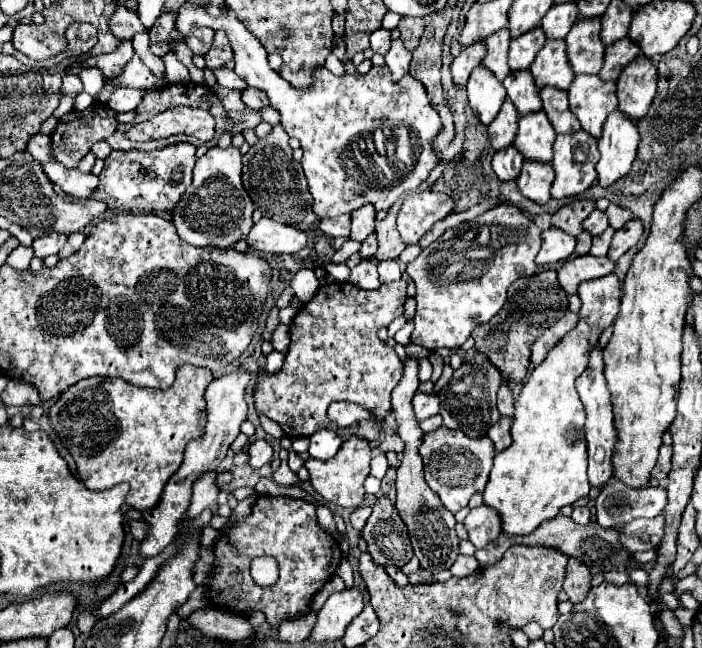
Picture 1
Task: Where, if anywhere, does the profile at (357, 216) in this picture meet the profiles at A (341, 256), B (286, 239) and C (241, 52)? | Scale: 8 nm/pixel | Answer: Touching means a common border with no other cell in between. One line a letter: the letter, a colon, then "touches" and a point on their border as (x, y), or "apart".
A: touches (355, 240)
B: apart
C: touches (358, 207)

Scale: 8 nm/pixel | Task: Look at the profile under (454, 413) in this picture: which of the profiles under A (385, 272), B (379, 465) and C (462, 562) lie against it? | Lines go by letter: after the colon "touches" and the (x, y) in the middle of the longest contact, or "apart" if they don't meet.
A: apart
B: apart
C: apart

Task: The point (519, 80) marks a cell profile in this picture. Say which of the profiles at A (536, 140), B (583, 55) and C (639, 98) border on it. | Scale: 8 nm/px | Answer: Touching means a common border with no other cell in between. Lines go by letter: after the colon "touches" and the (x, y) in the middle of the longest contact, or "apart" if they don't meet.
A: touches (530, 112)
B: apart
C: apart

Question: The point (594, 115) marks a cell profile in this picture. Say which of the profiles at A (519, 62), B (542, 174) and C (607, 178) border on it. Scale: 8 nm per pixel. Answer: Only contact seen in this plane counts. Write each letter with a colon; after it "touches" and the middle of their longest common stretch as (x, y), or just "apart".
A: apart
B: apart
C: touches (604, 122)

